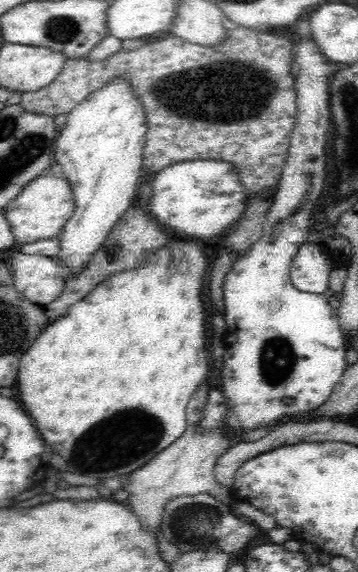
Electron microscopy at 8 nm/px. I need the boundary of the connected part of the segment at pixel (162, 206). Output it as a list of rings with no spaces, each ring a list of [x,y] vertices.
[[[185,160],[158,172],[152,180],[152,196],[145,208],[160,224],[172,226],[176,232],[212,240],[222,236],[228,227],[243,216],[248,194],[232,164],[222,160]]]

